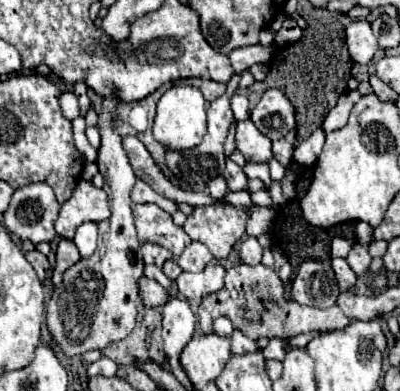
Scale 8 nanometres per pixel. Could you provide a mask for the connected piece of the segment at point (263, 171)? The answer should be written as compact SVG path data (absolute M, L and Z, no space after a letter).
M245 164L243 172L249 178L261 178L266 186L266 190L270 191L271 177L268 164Z

